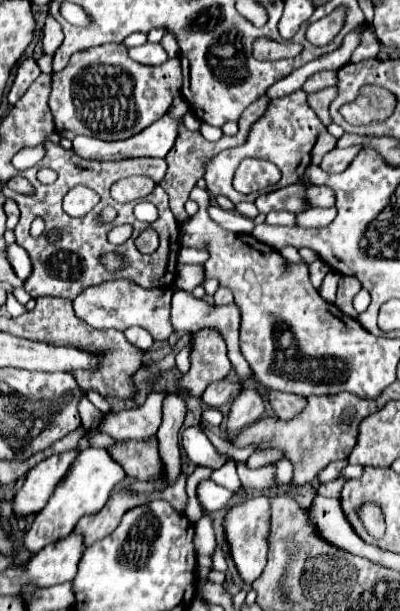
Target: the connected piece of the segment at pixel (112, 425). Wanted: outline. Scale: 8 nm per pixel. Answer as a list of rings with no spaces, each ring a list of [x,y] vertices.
[[[166,393],[148,395],[146,403],[140,409],[102,413],[96,429],[114,439],[146,439],[150,435],[156,435],[158,425],[162,423],[160,405],[164,395]]]

